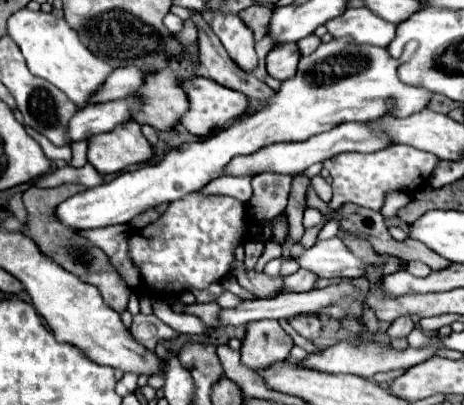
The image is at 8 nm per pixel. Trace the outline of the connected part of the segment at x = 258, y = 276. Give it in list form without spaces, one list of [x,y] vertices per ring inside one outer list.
[[[234,261],[234,267],[230,267],[230,273],[238,279],[238,283],[246,291],[250,291],[250,293],[254,293],[254,295],[258,295],[262,299],[270,299],[270,297],[280,295],[282,277],[268,277],[266,273],[260,273],[256,269],[246,271],[242,261]]]

